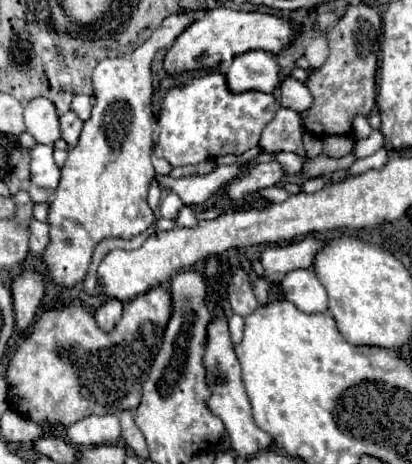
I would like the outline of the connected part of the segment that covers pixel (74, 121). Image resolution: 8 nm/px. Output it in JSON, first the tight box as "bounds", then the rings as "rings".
{"bounds":[60,110,82,148],"rings":[[[70,110],[60,116],[60,130],[62,130],[62,138],[66,140],[66,144],[70,148],[74,148],[78,144],[80,132],[82,132],[82,120]]]}

